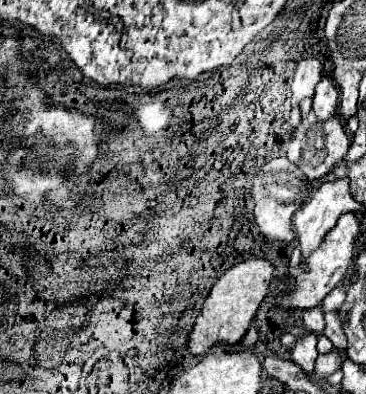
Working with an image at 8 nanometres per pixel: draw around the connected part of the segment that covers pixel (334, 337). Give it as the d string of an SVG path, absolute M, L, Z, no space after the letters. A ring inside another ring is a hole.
M329 312L325 314L325 336L333 342L333 348L339 350L339 352L345 352L347 348L347 340L345 340L345 334L341 330L341 322L337 320L337 314L335 312Z

